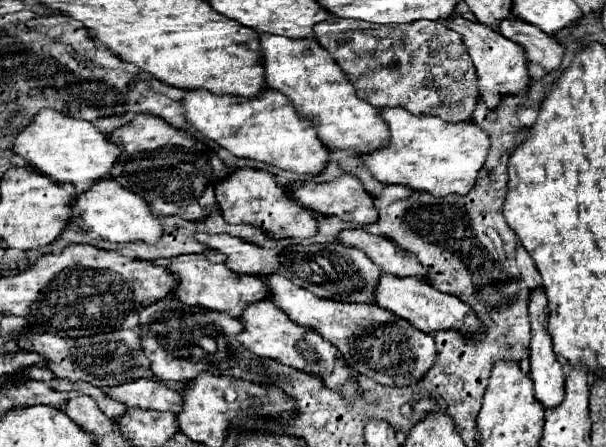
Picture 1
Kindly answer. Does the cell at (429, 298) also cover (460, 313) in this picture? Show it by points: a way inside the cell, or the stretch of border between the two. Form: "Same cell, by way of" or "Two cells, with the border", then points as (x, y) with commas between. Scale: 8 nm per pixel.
Same cell, by way of (445, 298)

